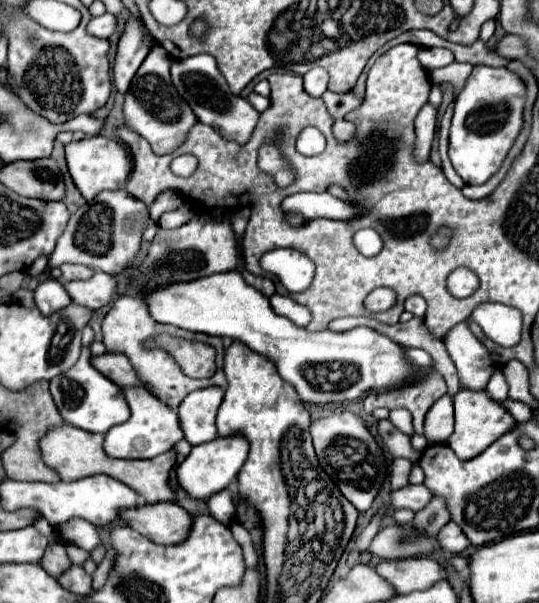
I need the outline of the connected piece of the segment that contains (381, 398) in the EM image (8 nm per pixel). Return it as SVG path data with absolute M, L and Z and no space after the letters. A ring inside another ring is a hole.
M430 370L425 378L413 381L401 389L391 389L387 393L371 393L365 397L365 411L371 413L377 407L385 409L407 409L413 415L413 427L417 433L423 433L423 419L429 407L447 393L443 377Z

